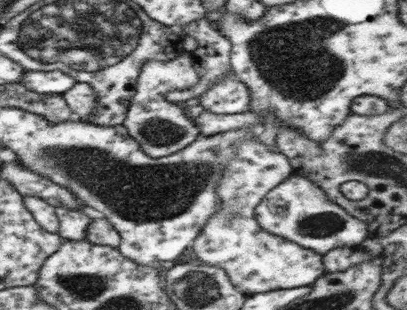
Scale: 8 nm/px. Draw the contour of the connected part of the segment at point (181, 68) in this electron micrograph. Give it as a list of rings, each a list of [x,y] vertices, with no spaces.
[[[186,50],[169,61],[150,60],[144,63],[140,72],[137,89],[131,98],[123,126],[129,135],[139,144],[139,147],[152,158],[170,156],[200,136],[200,130],[191,117],[186,116],[182,108],[176,103],[166,100],[166,94],[173,90],[182,90],[184,87],[198,83],[198,74],[194,70],[194,56]]]

